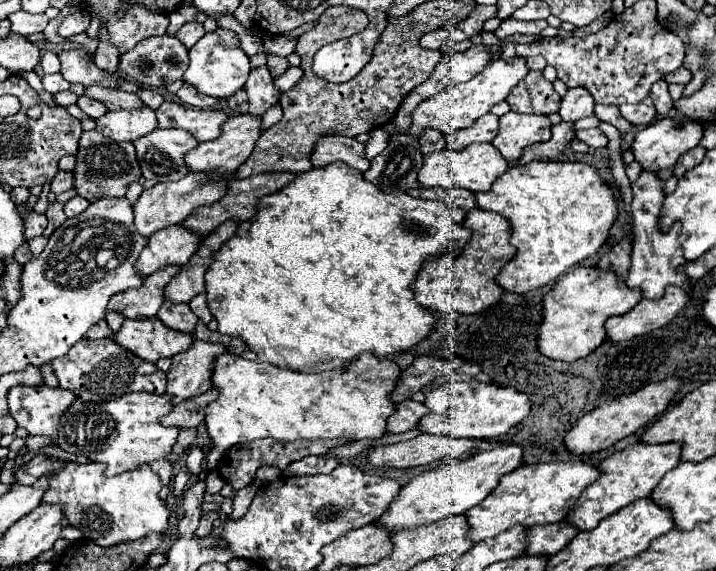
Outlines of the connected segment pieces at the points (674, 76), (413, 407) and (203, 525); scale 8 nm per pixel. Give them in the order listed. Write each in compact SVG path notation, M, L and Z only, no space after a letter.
M678 67L678 69L672 71L670 75L666 75L664 81L666 81L666 83L682 83L682 85L686 85L686 83L690 81L690 71L688 71L686 67Z
M406 399L396 405L396 413L388 421L388 433L404 433L416 429L424 415L428 415L428 407L424 403Z
M206 513L206 515L202 515L200 525L198 525L198 529L196 529L196 535L198 535L198 537L206 537L206 535L210 535L210 531L212 531L212 523L214 523L214 519L218 519L218 517L220 517L218 513Z

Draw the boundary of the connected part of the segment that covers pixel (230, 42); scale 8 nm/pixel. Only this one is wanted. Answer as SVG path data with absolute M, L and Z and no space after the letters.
M216 29L214 33L206 33L192 49L190 49L190 65L184 73L184 81L198 87L200 93L210 97L228 99L236 91L240 91L248 79L250 61L246 53L240 49L238 35L228 29Z

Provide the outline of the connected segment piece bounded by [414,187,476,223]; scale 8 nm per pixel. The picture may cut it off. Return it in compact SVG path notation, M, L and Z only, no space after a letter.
M420 187L414 191L416 197L424 197L424 199L440 199L448 205L452 221L454 223L462 223L466 213L472 211L476 207L476 199L472 191L466 189L442 189L442 187L434 187L434 189L426 189Z

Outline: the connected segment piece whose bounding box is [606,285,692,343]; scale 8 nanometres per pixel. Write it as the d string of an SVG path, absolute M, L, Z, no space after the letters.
M670 285L666 287L666 293L662 299L642 299L632 311L624 315L610 317L606 321L606 331L608 331L608 341L620 343L634 339L636 335L646 335L652 329L664 327L670 323L686 305L690 303L690 289Z

